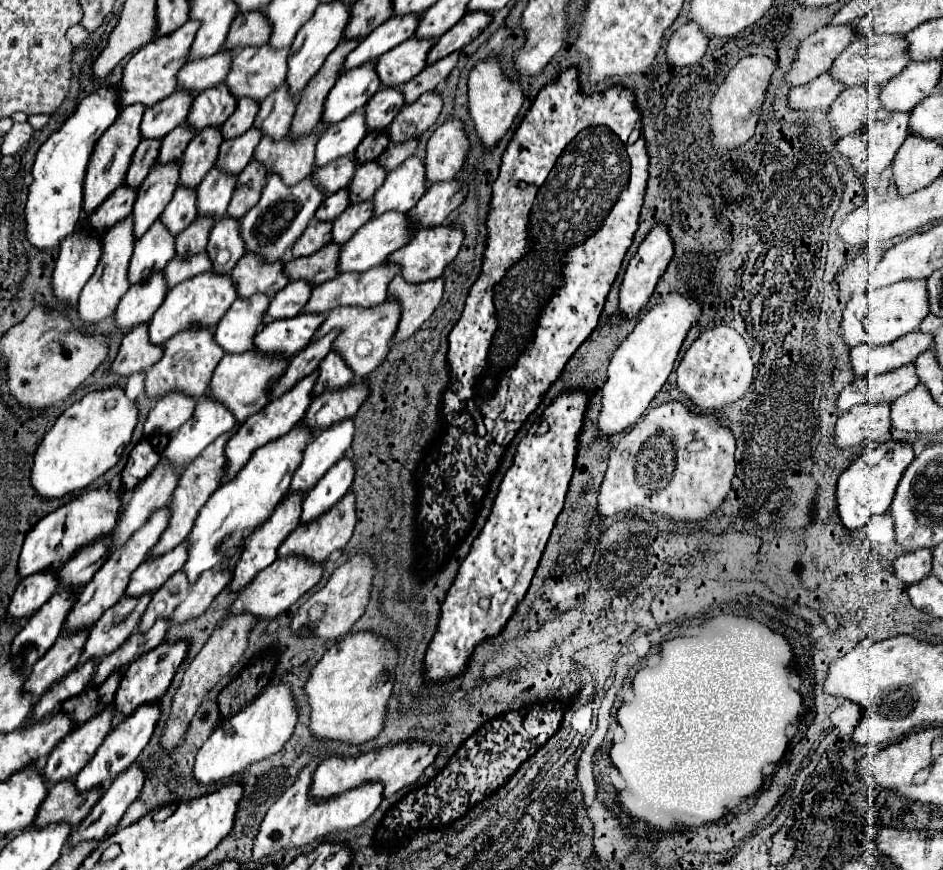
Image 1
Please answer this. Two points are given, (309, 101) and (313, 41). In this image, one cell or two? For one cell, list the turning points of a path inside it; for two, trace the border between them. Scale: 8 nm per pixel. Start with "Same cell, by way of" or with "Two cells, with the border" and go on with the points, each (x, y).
Two cells, with the border (297, 97), (305, 89), (313, 75), (316, 75), (317, 71), (323, 66), (329, 53), (332, 53), (343, 39)

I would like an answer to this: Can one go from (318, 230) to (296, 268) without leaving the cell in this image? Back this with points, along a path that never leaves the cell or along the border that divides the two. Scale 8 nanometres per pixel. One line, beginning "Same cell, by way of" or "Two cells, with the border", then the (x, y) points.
Two cells, with the border (290, 257), (308, 257), (309, 255), (313, 255), (313, 253), (320, 251), (323, 247), (325, 247), (325, 245), (328, 245), (332, 242)

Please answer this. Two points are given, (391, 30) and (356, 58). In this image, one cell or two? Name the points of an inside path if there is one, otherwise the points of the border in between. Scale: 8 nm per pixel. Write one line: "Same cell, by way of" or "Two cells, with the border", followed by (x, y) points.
Same cell, by way of (367, 47)

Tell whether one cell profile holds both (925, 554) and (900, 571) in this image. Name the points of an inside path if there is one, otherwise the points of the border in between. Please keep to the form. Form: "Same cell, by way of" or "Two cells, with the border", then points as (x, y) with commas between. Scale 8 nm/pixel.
Same cell, by way of (910, 561)

